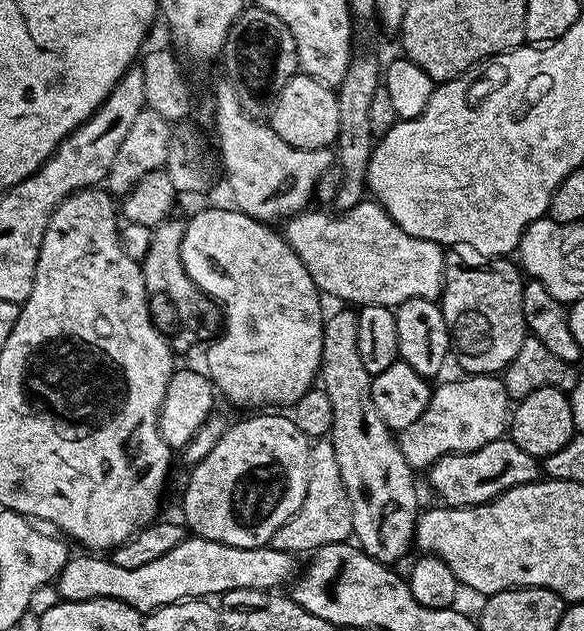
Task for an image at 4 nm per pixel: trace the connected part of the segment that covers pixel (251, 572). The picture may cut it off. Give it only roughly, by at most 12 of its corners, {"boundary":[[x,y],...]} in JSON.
{"boundary":[[186,536],[140,568],[74,553],[61,600],[142,612],[232,590],[273,592],[294,555]]}

